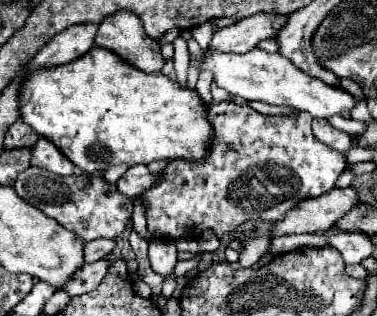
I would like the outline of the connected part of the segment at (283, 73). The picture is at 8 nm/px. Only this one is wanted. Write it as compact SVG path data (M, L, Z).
M250 50L246 54L224 54L224 52L204 52L204 62L200 70L212 70L214 80L220 88L230 92L232 96L242 96L246 100L260 100L266 104L288 106L294 110L302 110L312 114L312 118L332 118L342 112L352 112L356 106L356 98L342 88L328 86L318 78L304 74L300 68L290 64L280 54L268 54L264 50Z

